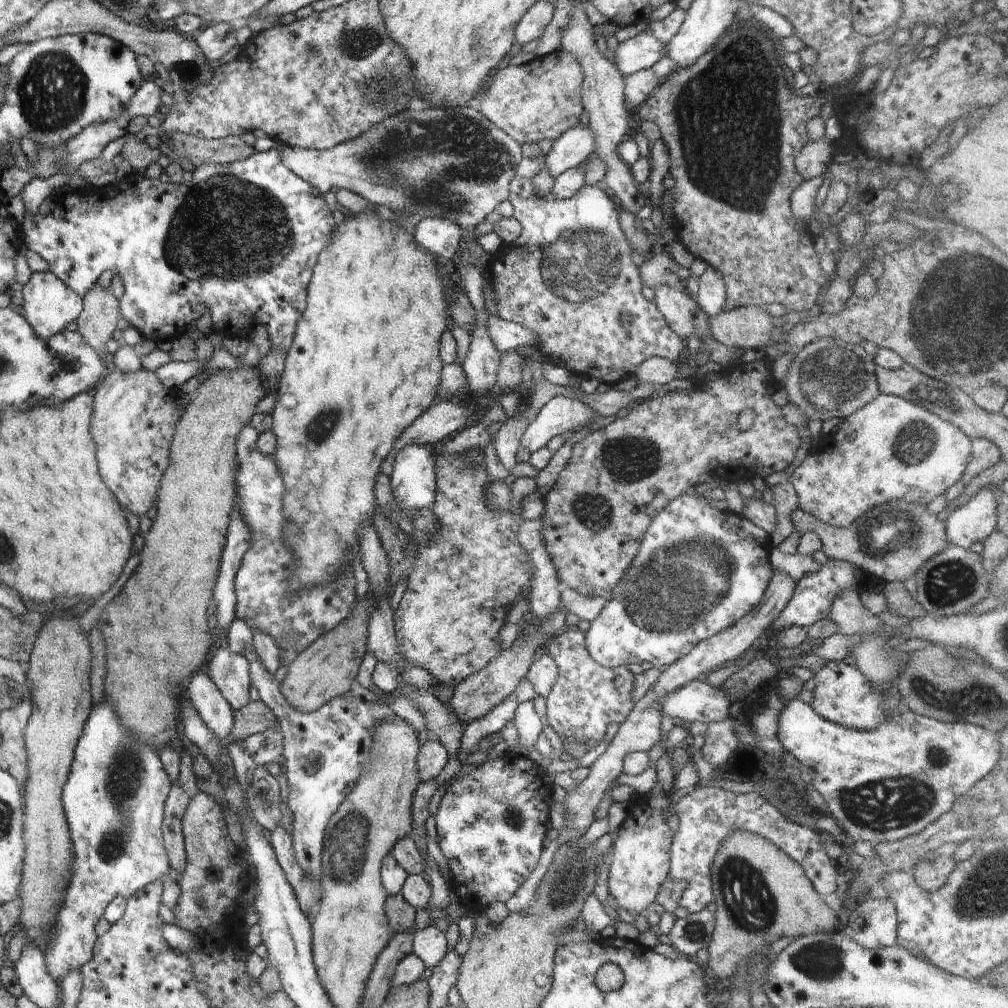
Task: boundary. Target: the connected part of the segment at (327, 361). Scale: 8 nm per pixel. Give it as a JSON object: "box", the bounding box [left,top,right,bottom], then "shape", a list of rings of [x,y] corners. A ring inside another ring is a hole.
{"box":[271,208,451,592],"shape":[[[375,208],[368,210],[368,212],[355,213],[354,215],[346,213],[346,215],[345,220],[332,230],[330,242],[320,252],[318,262],[314,266],[308,286],[307,305],[296,326],[294,340],[288,348],[284,370],[276,390],[276,406],[271,412],[273,420],[271,431],[277,438],[277,447],[272,458],[280,470],[280,476],[284,480],[286,490],[284,502],[282,502],[284,516],[288,518],[286,528],[284,528],[284,538],[290,544],[294,558],[296,558],[296,572],[288,582],[294,592],[310,590],[312,586],[328,584],[328,582],[336,580],[336,576],[343,571],[346,565],[346,558],[352,560],[354,556],[359,556],[360,524],[365,520],[372,519],[377,511],[374,490],[383,460],[394,451],[396,440],[402,432],[438,400],[437,390],[440,386],[441,370],[444,363],[439,356],[440,341],[443,332],[451,327],[448,304],[442,293],[443,284],[436,269],[438,259],[415,242],[410,224],[408,224],[408,228],[404,228],[398,222],[384,219],[378,215]]]}

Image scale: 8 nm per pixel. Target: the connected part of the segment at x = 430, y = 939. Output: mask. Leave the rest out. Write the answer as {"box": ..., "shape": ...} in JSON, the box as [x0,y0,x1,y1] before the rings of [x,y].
{"box":[413,925,448,969],"shape":[[[435,925],[416,929],[413,933],[413,952],[418,955],[426,968],[433,969],[446,956],[448,948],[446,933]]]}

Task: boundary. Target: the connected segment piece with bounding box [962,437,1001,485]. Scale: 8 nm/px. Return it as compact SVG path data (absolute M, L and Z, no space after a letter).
M976 437L971 439L971 458L964 471L962 482L965 485L1001 460L1000 449L988 438Z

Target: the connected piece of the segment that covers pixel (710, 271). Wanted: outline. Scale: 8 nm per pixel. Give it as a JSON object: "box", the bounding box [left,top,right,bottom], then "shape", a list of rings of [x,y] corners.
{"box":[694,266,726,316],"shape":[[[709,266],[699,277],[699,289],[694,296],[696,304],[707,316],[720,314],[726,300],[726,284],[722,280],[722,272]]]}

